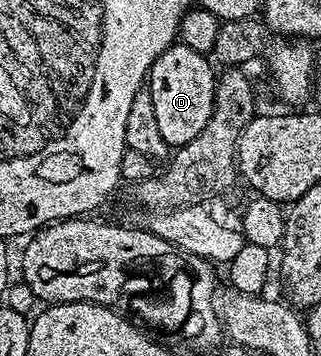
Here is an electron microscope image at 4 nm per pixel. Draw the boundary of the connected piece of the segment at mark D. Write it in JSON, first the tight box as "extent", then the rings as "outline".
{"extent":[149,42,217,146],"outline":[[[182,42],[172,44],[153,62],[149,91],[153,98],[153,110],[157,113],[157,126],[169,146],[193,142],[193,138],[205,130],[205,122],[209,122],[215,105],[217,72],[211,66],[212,61],[204,53]]]}

